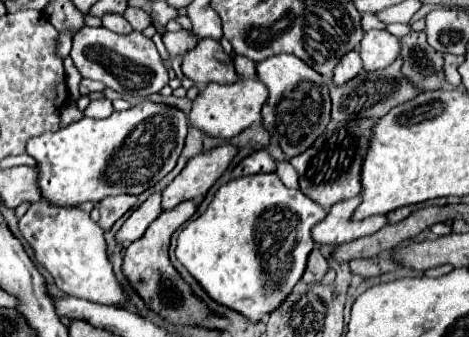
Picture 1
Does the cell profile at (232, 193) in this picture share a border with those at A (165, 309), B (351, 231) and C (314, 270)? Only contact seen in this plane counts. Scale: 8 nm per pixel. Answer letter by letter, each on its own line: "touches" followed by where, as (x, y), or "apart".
A: touches (183, 224)
B: touches (315, 226)
C: touches (306, 264)

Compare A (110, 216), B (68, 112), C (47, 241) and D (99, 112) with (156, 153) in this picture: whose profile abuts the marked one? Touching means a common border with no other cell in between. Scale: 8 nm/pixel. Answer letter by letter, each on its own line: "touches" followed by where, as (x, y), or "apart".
A: touches (116, 195)
B: touches (72, 122)
C: touches (58, 205)
D: touches (98, 118)

